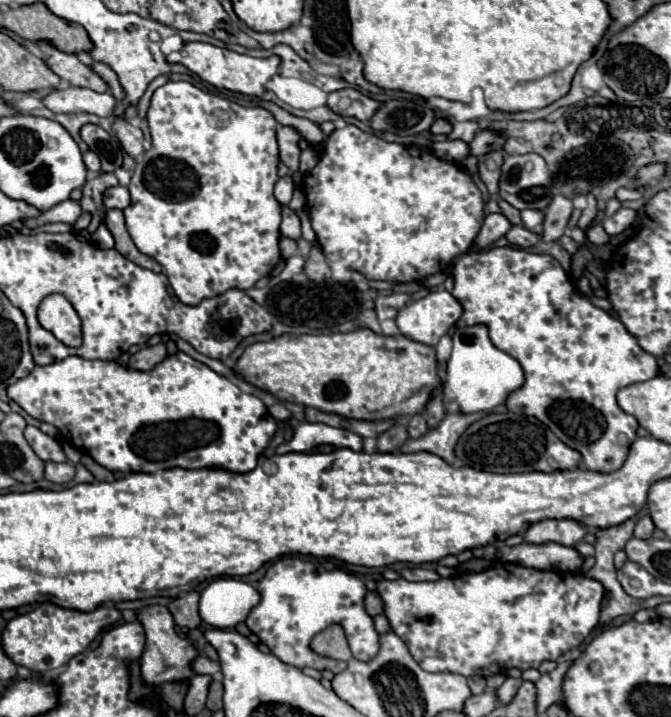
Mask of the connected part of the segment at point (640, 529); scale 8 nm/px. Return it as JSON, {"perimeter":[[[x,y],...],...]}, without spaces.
{"perimeter":[[[649,514],[641,516],[641,518],[637,520],[637,524],[635,524],[635,536],[637,536],[637,538],[651,538],[653,530],[655,530],[655,524],[653,524],[653,520],[651,520]]]}

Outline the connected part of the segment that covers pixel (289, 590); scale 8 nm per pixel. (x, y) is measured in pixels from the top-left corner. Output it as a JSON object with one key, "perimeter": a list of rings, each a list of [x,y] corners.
{"perimeter":[[[285,556],[273,562],[263,580],[259,582],[261,602],[251,610],[245,624],[269,650],[283,662],[297,668],[311,666],[315,670],[331,670],[333,674],[345,670],[347,662],[331,660],[311,652],[311,640],[315,634],[325,630],[329,624],[337,622],[347,634],[347,642],[357,660],[371,660],[379,650],[379,634],[373,628],[373,618],[363,608],[363,596],[367,592],[365,584],[341,570],[325,570],[319,564],[301,560],[297,556]]]}

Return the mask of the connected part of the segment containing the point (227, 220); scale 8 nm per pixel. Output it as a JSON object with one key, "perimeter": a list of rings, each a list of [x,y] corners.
{"perimeter":[[[167,82],[165,86],[161,86],[161,88],[157,88],[157,90],[155,90],[153,100],[151,100],[151,108],[149,108],[149,112],[147,112],[147,122],[149,122],[149,130],[151,130],[153,146],[151,146],[151,150],[147,150],[147,152],[143,154],[143,160],[141,160],[141,162],[137,162],[137,166],[135,166],[135,170],[133,170],[131,184],[129,184],[129,192],[131,192],[131,206],[127,206],[127,208],[125,208],[127,230],[129,230],[129,234],[131,234],[133,242],[135,242],[135,246],[139,248],[139,252],[143,252],[143,254],[147,254],[147,256],[155,258],[155,260],[157,260],[157,262],[163,266],[163,270],[165,270],[165,274],[167,274],[167,278],[169,278],[169,282],[171,282],[171,286],[173,286],[173,290],[175,290],[177,298],[179,298],[183,304],[197,304],[197,302],[201,302],[203,298],[223,294],[223,292],[225,292],[225,290],[229,290],[229,288],[247,290],[247,288],[251,288],[251,286],[255,286],[255,282],[257,282],[259,278],[267,276],[267,274],[269,274],[269,272],[275,268],[275,264],[279,262],[279,258],[281,258],[281,254],[279,254],[279,238],[281,238],[281,234],[279,234],[279,224],[281,224],[281,204],[279,204],[279,202],[275,200],[275,196],[273,196],[273,188],[275,188],[275,182],[277,182],[277,178],[279,178],[279,176],[277,176],[279,148],[277,148],[277,140],[275,140],[277,122],[275,122],[273,114],[271,114],[271,112],[267,112],[265,108],[245,108],[245,106],[235,104],[235,102],[231,102],[231,100],[225,100],[225,98],[213,96],[213,94],[209,94],[209,92],[203,92],[203,90],[195,88],[195,86],[193,86],[193,84],[189,84],[189,82]]]}

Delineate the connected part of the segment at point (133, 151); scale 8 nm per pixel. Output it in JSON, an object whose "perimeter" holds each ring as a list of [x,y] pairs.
{"perimeter":[[[115,118],[113,120],[113,128],[115,134],[121,142],[121,146],[135,158],[139,154],[143,154],[143,132],[137,126],[131,126],[127,120],[123,118]]]}

